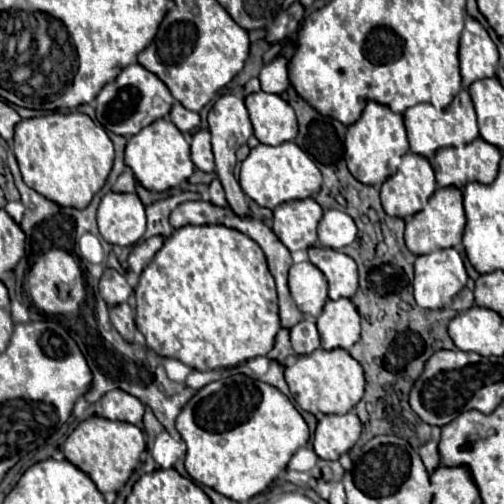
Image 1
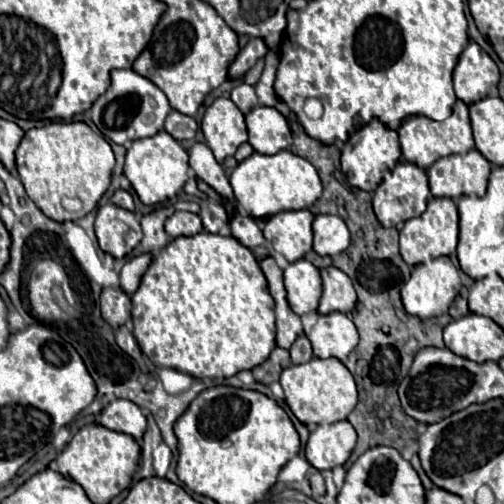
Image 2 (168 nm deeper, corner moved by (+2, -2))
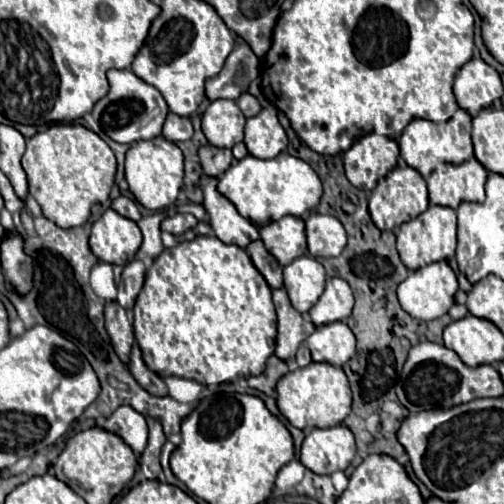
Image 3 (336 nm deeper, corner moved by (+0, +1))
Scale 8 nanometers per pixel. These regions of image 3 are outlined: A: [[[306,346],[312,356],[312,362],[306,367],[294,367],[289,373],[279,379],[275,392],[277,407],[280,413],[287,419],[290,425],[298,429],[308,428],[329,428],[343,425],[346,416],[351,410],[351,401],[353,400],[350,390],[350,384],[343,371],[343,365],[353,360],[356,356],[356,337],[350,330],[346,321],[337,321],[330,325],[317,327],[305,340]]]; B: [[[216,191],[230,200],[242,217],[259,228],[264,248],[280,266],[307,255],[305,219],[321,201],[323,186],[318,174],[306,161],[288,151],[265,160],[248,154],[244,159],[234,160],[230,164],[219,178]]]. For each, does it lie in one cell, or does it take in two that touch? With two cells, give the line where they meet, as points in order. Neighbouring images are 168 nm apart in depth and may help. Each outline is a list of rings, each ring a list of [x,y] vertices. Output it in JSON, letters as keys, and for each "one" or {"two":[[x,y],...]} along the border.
{"A":{"two":[[313,362],[328,362],[342,368]]},"B":{"two":[[304,219],[287,214],[258,227]]}}

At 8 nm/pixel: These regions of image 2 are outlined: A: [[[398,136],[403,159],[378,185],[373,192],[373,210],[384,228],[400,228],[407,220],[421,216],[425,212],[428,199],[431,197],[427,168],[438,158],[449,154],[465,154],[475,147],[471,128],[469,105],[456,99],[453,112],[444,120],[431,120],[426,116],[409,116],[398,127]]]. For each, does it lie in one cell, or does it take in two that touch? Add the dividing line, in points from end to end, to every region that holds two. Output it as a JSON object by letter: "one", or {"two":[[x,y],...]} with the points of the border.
{"A":{"two":[[403,159],[415,163],[425,171]]}}

